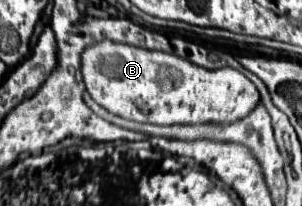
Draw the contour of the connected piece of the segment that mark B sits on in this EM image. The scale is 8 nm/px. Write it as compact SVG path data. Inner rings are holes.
M109 39L93 41L81 53L81 75L87 93L107 111L125 119L171 123L235 121L259 101L255 85L237 69L205 69L165 51L151 51Z

